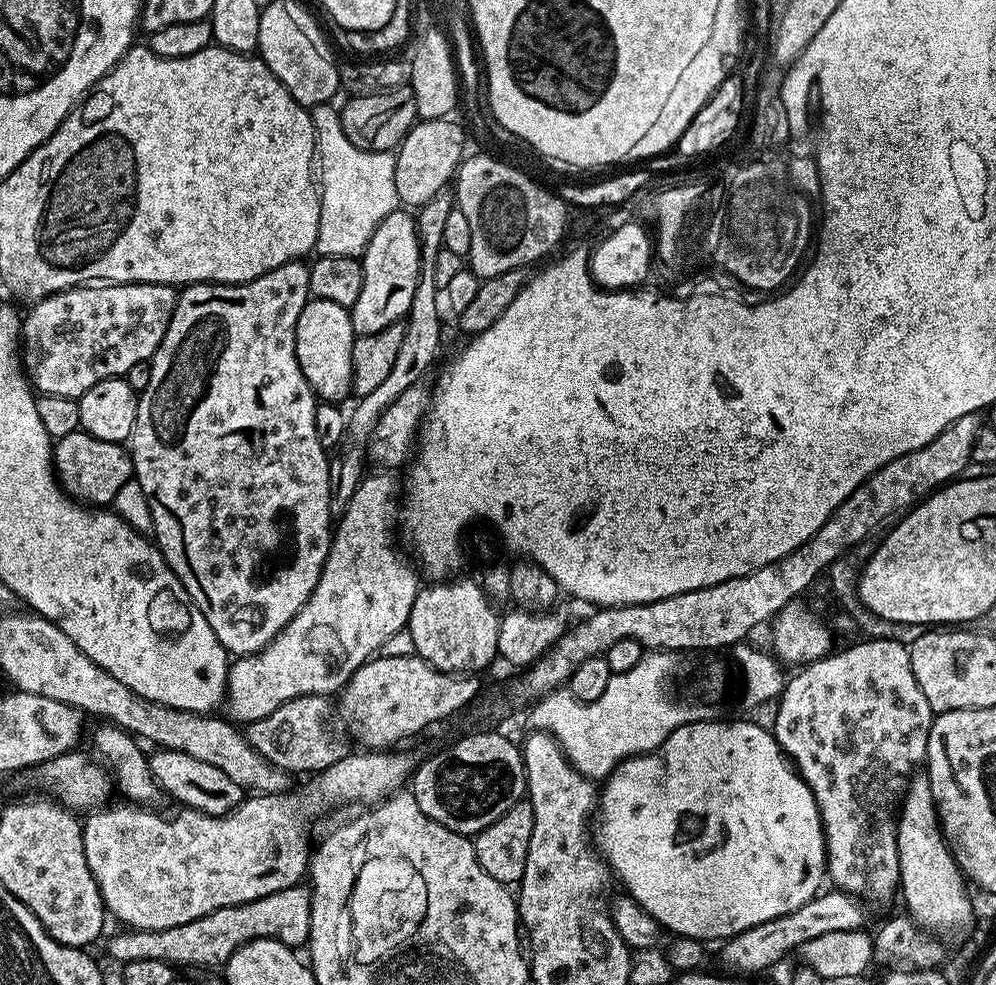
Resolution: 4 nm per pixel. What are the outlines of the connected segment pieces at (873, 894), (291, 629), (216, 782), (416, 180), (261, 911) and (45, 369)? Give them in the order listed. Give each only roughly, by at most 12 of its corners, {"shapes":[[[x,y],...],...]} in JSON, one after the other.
{"shapes":[[[898,642],[849,643],[780,693],[827,879],[900,887],[898,809],[934,713]],[[365,475],[302,610],[231,661],[229,721],[331,697],[407,629],[395,475]],[[156,750],[148,768],[165,797],[225,816],[246,798],[218,766]],[[455,119],[420,120],[395,149],[396,198],[412,210],[460,169]],[[297,886],[157,932],[120,930],[108,956],[227,964],[252,940],[307,945]],[[171,284],[68,288],[22,320],[37,393],[79,398],[151,361]]]}

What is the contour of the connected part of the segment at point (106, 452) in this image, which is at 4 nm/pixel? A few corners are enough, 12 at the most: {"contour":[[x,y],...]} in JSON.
{"contour":[[83,430],[55,441],[61,488],[111,505],[134,476],[123,443]]}

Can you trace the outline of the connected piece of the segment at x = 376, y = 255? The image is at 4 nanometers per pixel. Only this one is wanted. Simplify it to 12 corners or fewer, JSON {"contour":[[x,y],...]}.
{"contour":[[392,212],[360,260],[357,336],[401,323],[420,276],[415,219]]}

